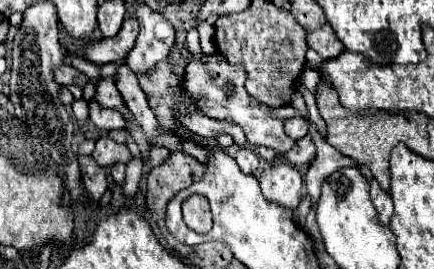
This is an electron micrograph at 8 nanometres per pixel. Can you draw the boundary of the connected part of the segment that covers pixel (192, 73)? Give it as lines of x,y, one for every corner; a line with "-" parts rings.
187,52
187,66
185,66
185,92
187,96
195,102
197,110
213,120
225,120
241,126
247,136
249,146
269,146
275,148
277,152
285,154
287,150
293,148
295,140
291,140
285,130
283,130
283,120
275,118
271,114
271,108
259,102
257,98
249,96
245,90
245,80
247,72
241,64
231,64
225,54
213,52
213,54
201,54
195,56

